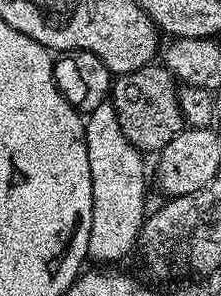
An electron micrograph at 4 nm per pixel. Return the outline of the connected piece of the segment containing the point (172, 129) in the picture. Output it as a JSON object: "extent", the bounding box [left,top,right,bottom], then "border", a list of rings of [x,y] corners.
{"extent":[111,63,186,154],"border":[[[161,63],[144,65],[139,67],[139,71],[122,73],[112,82],[111,102],[123,135],[142,154],[156,154],[163,147],[167,147],[167,143],[171,143],[171,139],[186,128],[177,102],[178,88],[177,78]]]}

